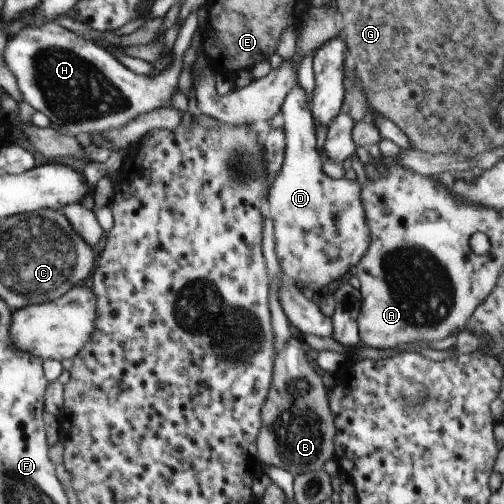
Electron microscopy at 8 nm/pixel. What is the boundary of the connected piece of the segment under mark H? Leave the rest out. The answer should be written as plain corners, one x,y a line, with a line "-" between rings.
55,23
21,29
13,36
4,39
6,45
3,58
15,77
20,97
34,111
37,110
47,116
53,127
64,128
74,137
81,133
91,135
93,132
105,133
123,128
136,116
150,113
155,109
170,107
169,100
178,91
181,60
177,58
172,58
167,66
160,70
160,73
148,77
133,73
117,61
109,51
104,51
103,47

